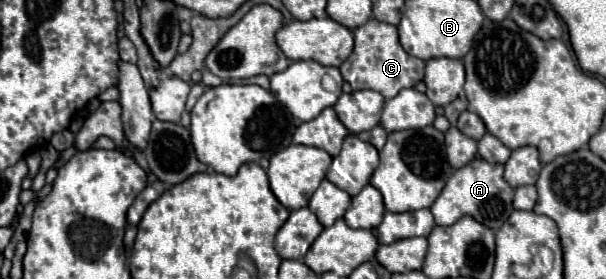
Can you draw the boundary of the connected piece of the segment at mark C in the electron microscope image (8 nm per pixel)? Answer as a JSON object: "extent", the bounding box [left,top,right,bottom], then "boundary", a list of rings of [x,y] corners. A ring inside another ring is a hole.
{"extent":[340,19,424,99],"boundary":[[[370,19],[362,27],[354,29],[354,51],[352,55],[340,65],[340,73],[344,81],[352,85],[352,89],[372,89],[382,93],[386,99],[392,99],[398,95],[400,89],[414,87],[424,77],[424,61],[420,61],[414,55],[408,55],[400,41],[398,41],[398,29],[390,23],[382,23],[378,19]]]}

